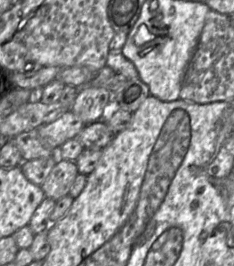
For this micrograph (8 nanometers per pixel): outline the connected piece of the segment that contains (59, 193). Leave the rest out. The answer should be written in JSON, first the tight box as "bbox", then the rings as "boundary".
{"bbox":[41,159,79,201],"boundary":[[[58,159],[41,188],[47,198],[58,201],[69,195],[79,174],[75,161]]]}

